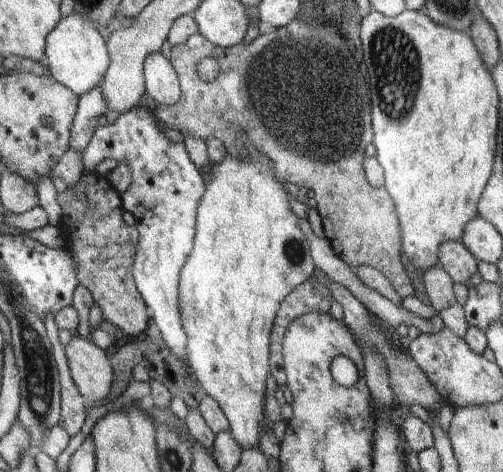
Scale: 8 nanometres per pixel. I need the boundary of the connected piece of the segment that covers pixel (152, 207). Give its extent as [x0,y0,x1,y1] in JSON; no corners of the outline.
[81,108,206,367]

